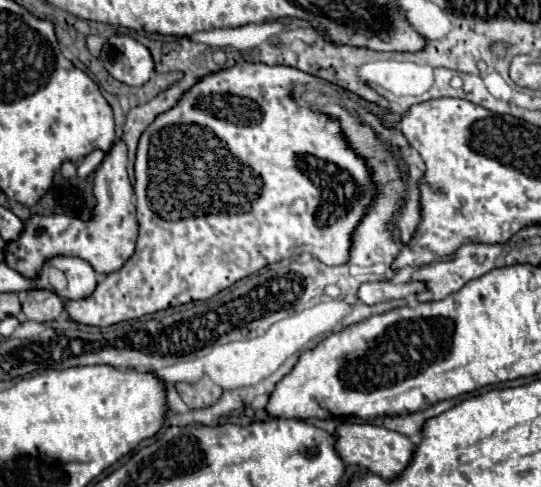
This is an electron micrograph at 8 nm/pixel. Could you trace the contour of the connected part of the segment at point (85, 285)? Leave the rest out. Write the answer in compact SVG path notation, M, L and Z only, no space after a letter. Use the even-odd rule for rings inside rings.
M56 256L52 260L46 262L42 274L36 278L40 288L52 290L56 294L60 294L60 298L64 300L84 300L92 296L92 290L96 290L98 286L98 276L92 270L92 266L88 262L84 262L82 258L66 258L66 256ZM52 270L58 270L66 276L68 280L68 288L66 290L56 290L50 282L50 274Z

